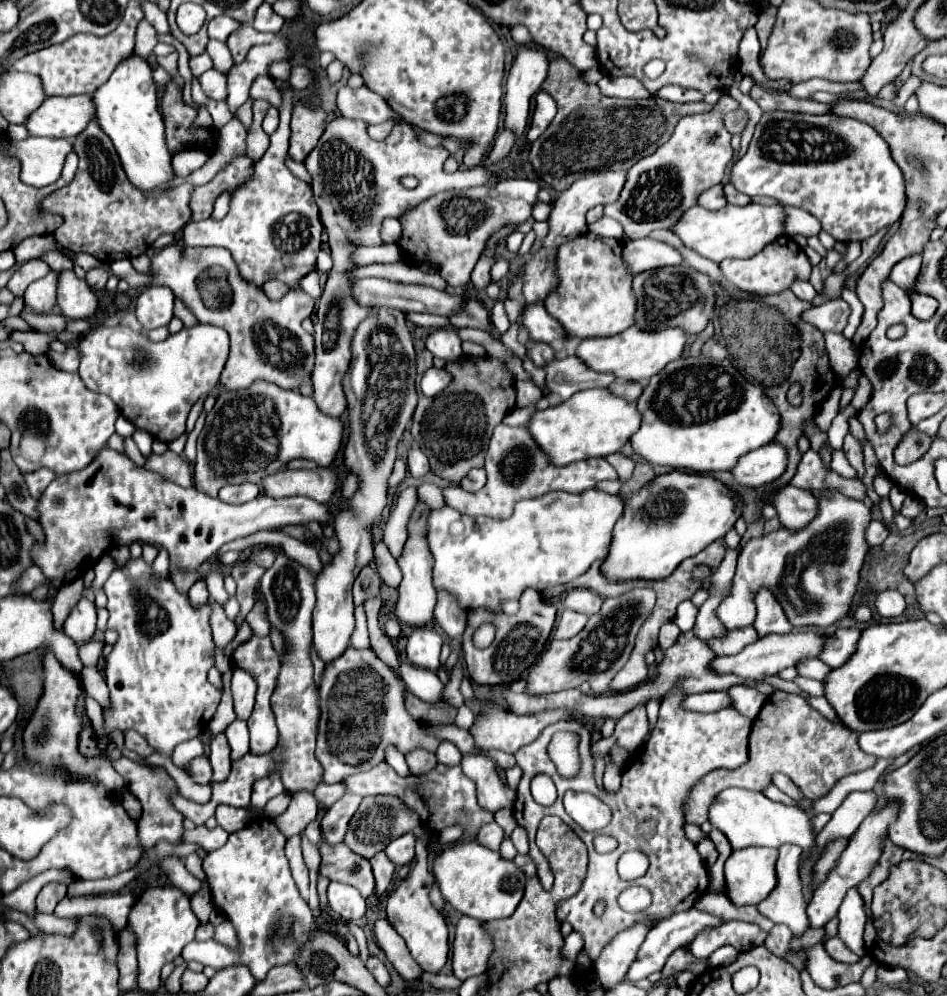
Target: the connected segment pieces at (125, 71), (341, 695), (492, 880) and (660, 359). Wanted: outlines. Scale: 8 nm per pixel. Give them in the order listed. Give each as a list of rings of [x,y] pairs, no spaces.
[[[135,55],[127,57],[91,99],[95,101],[95,123],[113,141],[129,181],[145,191],[165,189],[167,181],[173,177],[171,153],[163,137],[163,119],[157,109],[157,85],[149,63]]]
[[[347,647],[341,657],[331,661],[331,665],[325,665],[319,697],[321,697],[321,719],[319,719],[315,757],[319,757],[319,763],[323,765],[323,783],[339,783],[347,775],[369,771],[373,765],[383,761],[383,749],[389,743],[397,745],[401,753],[407,753],[415,747],[435,751],[439,745],[439,739],[425,735],[421,725],[411,715],[407,715],[403,703],[401,679],[383,661],[379,661],[371,649],[359,651],[355,647]]]
[[[459,841],[445,849],[433,865],[435,879],[443,897],[463,915],[493,921],[509,917],[519,905],[527,877],[513,861],[503,861],[497,851],[491,851],[477,841]]]
[[[635,327],[625,329],[613,337],[597,337],[597,339],[583,339],[575,351],[575,355],[597,373],[611,373],[615,379],[623,381],[647,381],[655,373],[659,373],[667,363],[681,357],[685,347],[685,333],[681,329],[665,329],[659,333],[647,333]]]

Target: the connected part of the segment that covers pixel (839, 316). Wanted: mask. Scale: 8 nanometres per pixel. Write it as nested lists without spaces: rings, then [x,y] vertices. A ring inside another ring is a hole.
[[[839,298],[821,305],[819,308],[811,308],[802,314],[805,322],[815,325],[819,331],[837,331],[841,333],[847,325],[847,317],[850,308],[843,299]]]

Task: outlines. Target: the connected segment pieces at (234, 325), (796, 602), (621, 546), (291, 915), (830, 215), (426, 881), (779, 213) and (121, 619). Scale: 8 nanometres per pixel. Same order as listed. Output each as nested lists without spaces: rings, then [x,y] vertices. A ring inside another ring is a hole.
[[[167,245],[161,251],[149,247],[151,273],[139,273],[129,261],[111,261],[109,267],[115,277],[129,283],[131,289],[149,285],[169,287],[177,299],[181,299],[199,323],[213,323],[223,327],[231,337],[231,351],[221,373],[219,383],[227,389],[247,389],[255,379],[265,379],[281,389],[297,389],[309,379],[313,369],[313,337],[301,327],[303,319],[313,313],[313,299],[303,289],[289,289],[279,301],[273,301],[243,277],[239,277],[237,265],[231,253],[221,247],[187,247]],[[221,275],[227,275],[221,281]]]
[[[823,489],[823,493],[831,495],[819,495],[819,515],[811,525],[805,525],[799,533],[781,527],[747,541],[743,551],[739,551],[731,595],[725,597],[717,609],[717,615],[727,629],[753,623],[753,597],[763,587],[771,589],[793,627],[825,629],[847,615],[857,593],[865,553],[869,551],[865,529],[871,521],[871,511],[861,501],[847,497],[837,489]]]
[[[671,471],[657,475],[643,489],[625,499],[623,517],[615,523],[609,553],[601,563],[601,573],[613,581],[669,577],[683,559],[697,555],[735,525],[741,515],[739,497],[721,481],[709,475]]]
[[[263,819],[259,827],[247,825],[239,833],[231,833],[221,849],[207,853],[203,869],[213,893],[213,903],[233,923],[239,939],[237,949],[229,949],[217,941],[191,941],[181,957],[199,961],[213,969],[229,965],[247,965],[255,979],[263,979],[275,965],[287,965],[297,955],[297,949],[307,941],[307,931],[315,925],[309,905],[301,899],[291,877],[289,861],[283,853],[287,837],[277,829],[275,821]]]
[[[763,113],[747,153],[733,165],[731,175],[735,175],[735,189],[749,197],[769,195],[783,205],[801,207],[813,213],[813,217],[821,221],[823,231],[841,243],[863,241],[881,227],[893,225],[901,217],[907,203],[903,173],[899,165],[895,165],[895,159],[891,157],[889,145],[883,141],[883,137],[879,137],[879,133],[875,133],[875,129],[863,121],[837,117],[833,113]]]
[[[417,841],[417,857],[407,879],[391,893],[387,901],[387,919],[395,927],[395,931],[405,939],[413,959],[427,973],[439,973],[447,963],[449,943],[447,943],[447,925],[441,913],[429,901],[429,887],[433,883],[433,875],[427,869],[427,845],[425,841]]]
[[[749,203],[745,207],[725,205],[723,209],[707,211],[695,205],[687,209],[687,213],[683,213],[683,217],[671,227],[671,231],[683,241],[687,249],[715,263],[721,263],[723,259],[747,259],[785,233],[783,231],[783,209],[781,205],[763,207],[763,205]]]
[[[131,559],[121,569],[113,571],[103,585],[109,613],[107,628],[117,631],[119,639],[113,651],[105,657],[105,679],[111,693],[111,703],[103,709],[103,737],[97,735],[97,749],[107,753],[111,733],[133,729],[163,757],[169,757],[181,741],[197,737],[209,725],[221,701],[221,691],[207,681],[207,671],[213,667],[213,637],[209,627],[209,605],[193,609],[187,595],[181,595],[173,581],[151,581],[151,567],[143,559]]]

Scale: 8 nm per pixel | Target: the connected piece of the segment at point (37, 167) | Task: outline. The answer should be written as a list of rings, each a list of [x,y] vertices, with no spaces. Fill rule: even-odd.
[[[27,137],[23,141],[5,141],[3,153],[21,161],[21,181],[31,187],[45,187],[59,179],[65,155],[73,139]]]

